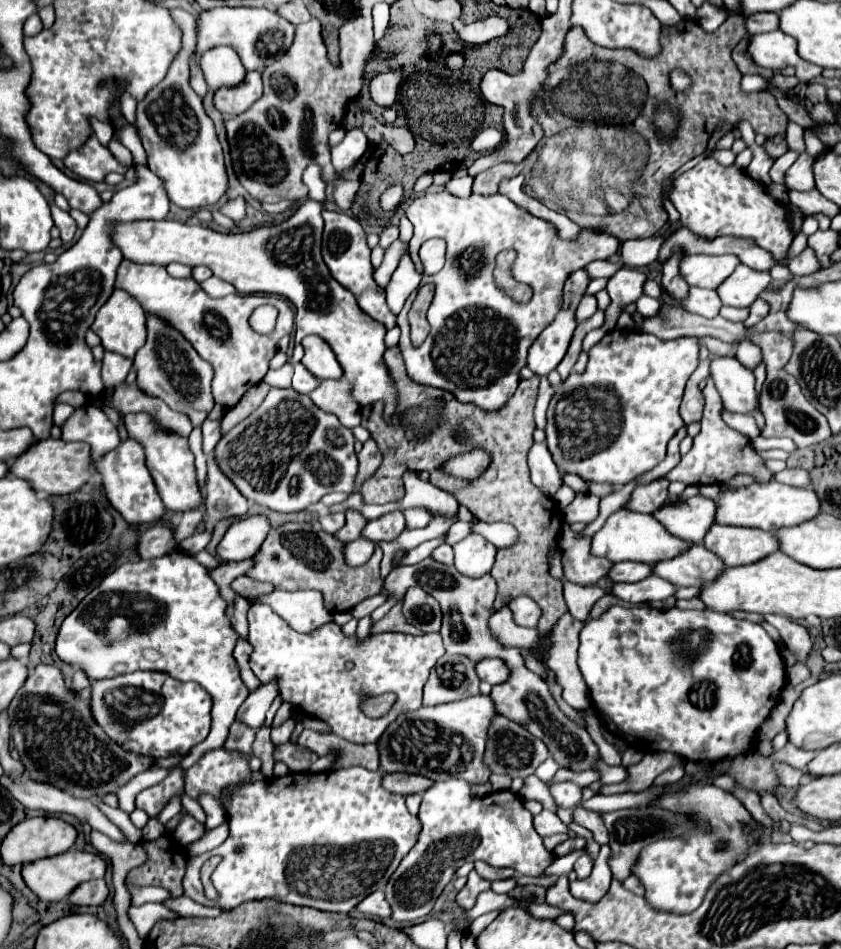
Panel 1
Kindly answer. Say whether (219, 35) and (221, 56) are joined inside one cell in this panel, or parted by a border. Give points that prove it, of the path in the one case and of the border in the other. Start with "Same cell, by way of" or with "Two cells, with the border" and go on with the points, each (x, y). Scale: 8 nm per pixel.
Two cells, with the border (201, 66), (200, 61), (206, 51), (216, 47), (228, 46), (236, 51), (244, 67), (249, 72)

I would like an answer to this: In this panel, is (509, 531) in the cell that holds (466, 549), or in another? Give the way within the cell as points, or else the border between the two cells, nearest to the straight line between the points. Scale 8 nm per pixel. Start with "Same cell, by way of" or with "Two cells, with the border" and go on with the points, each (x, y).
Two cells, with the border (472, 532), (480, 534), (482, 537), (484, 537), (484, 539), (487, 539), (488, 541), (490, 541), (490, 543), (493, 543), (497, 548)

